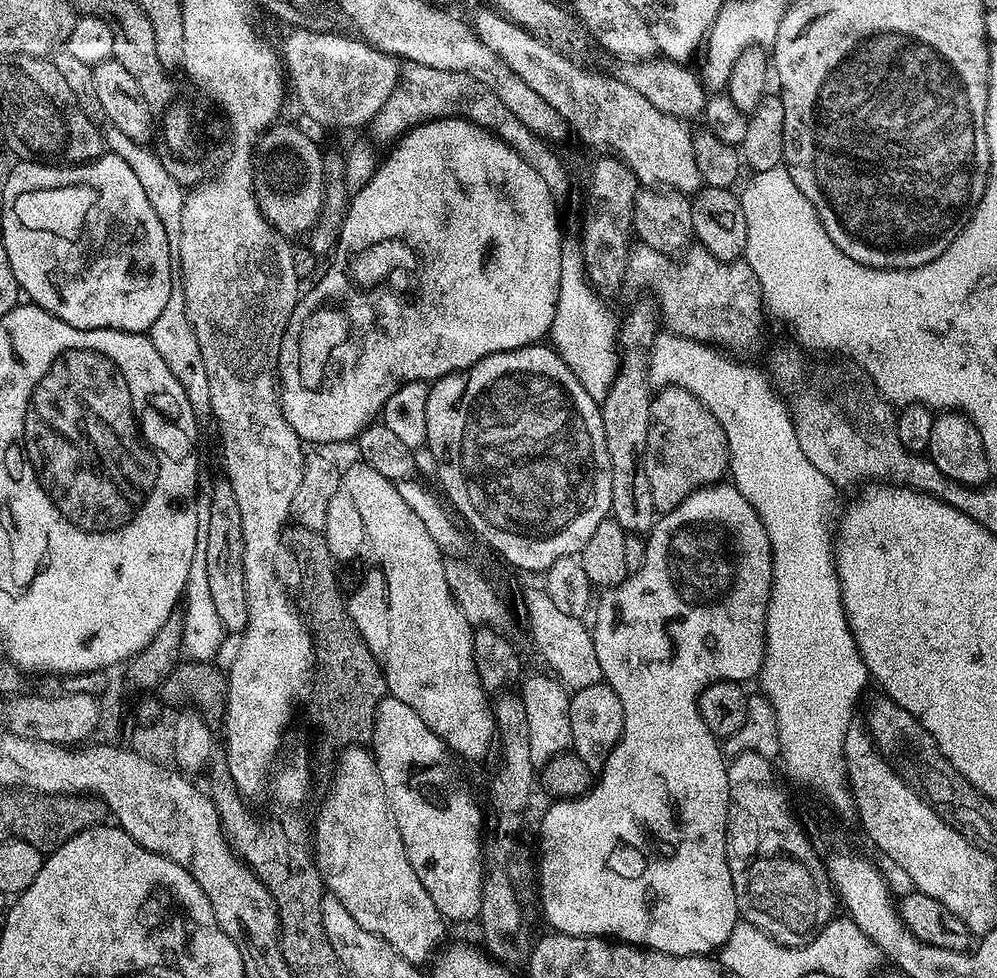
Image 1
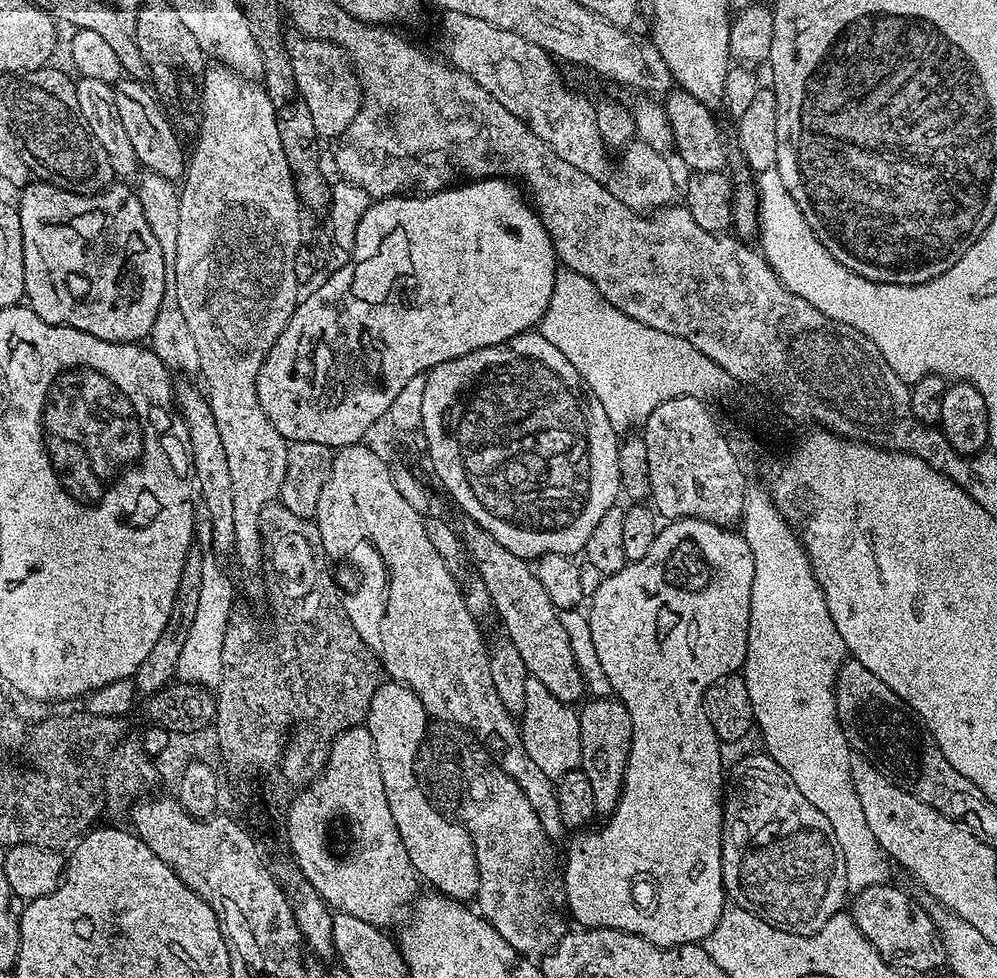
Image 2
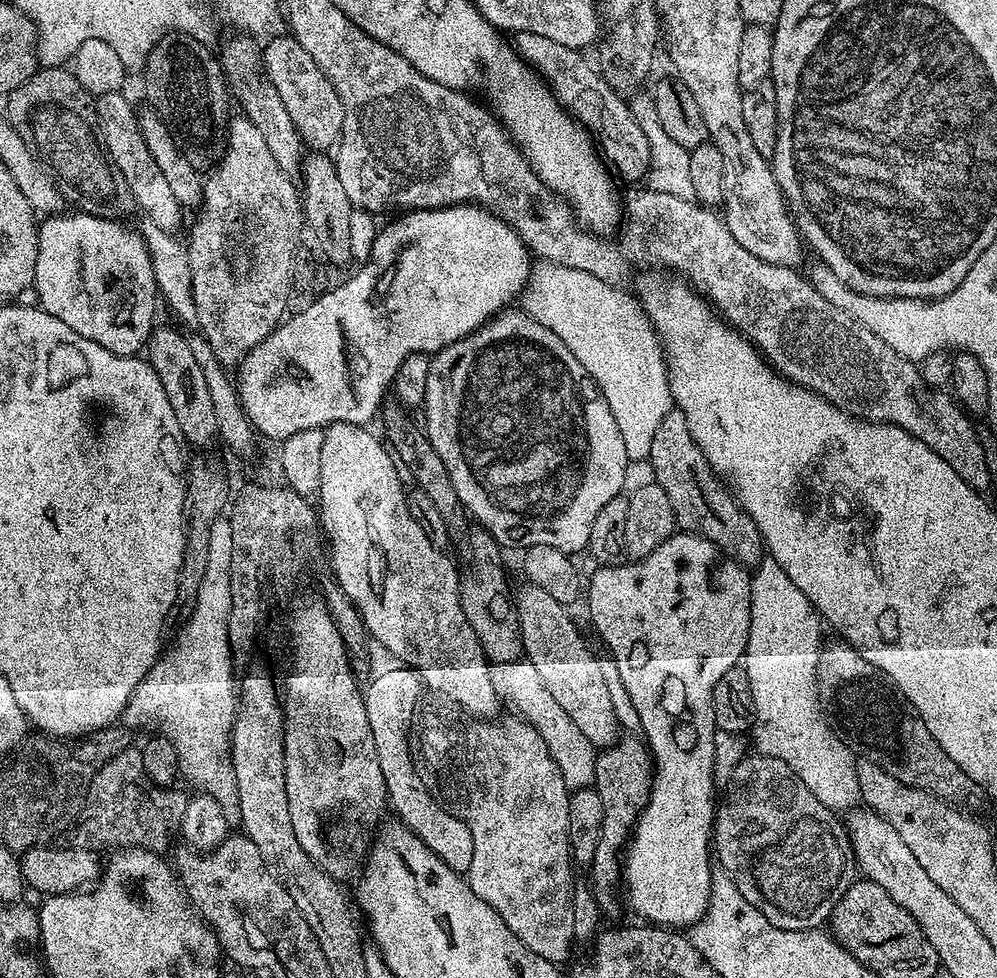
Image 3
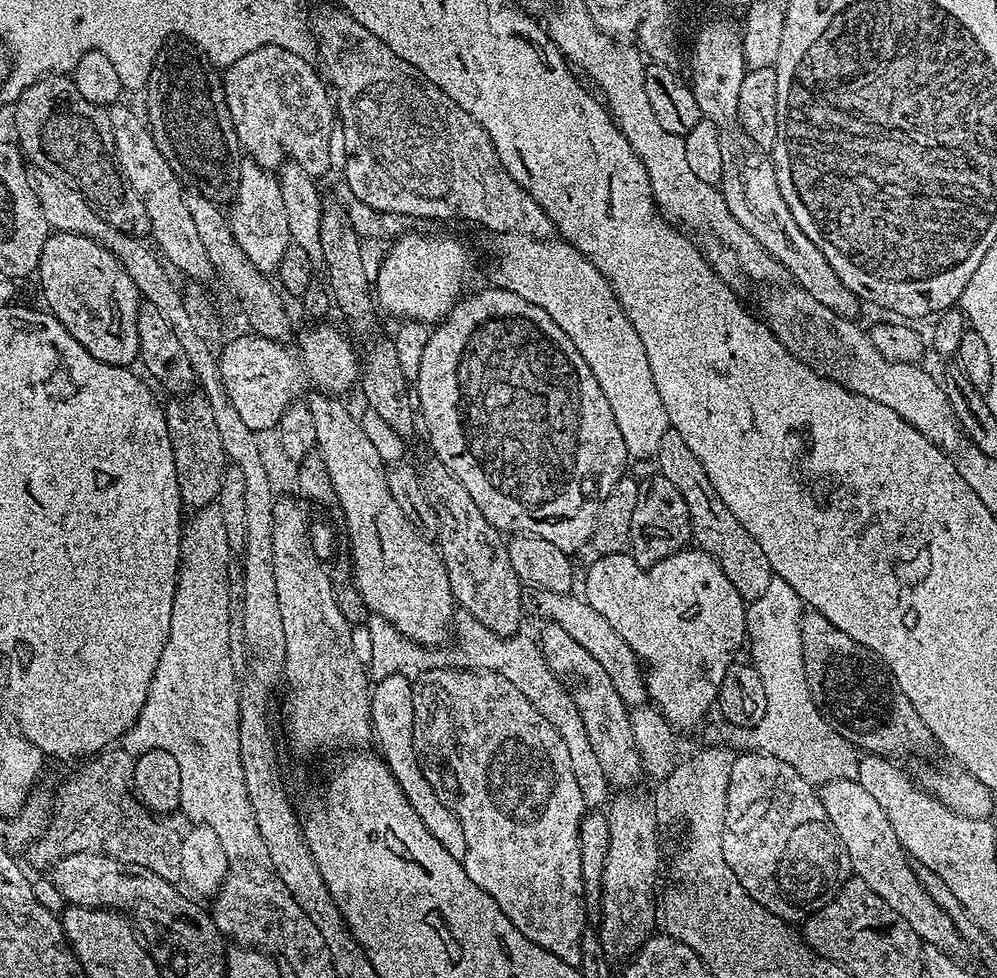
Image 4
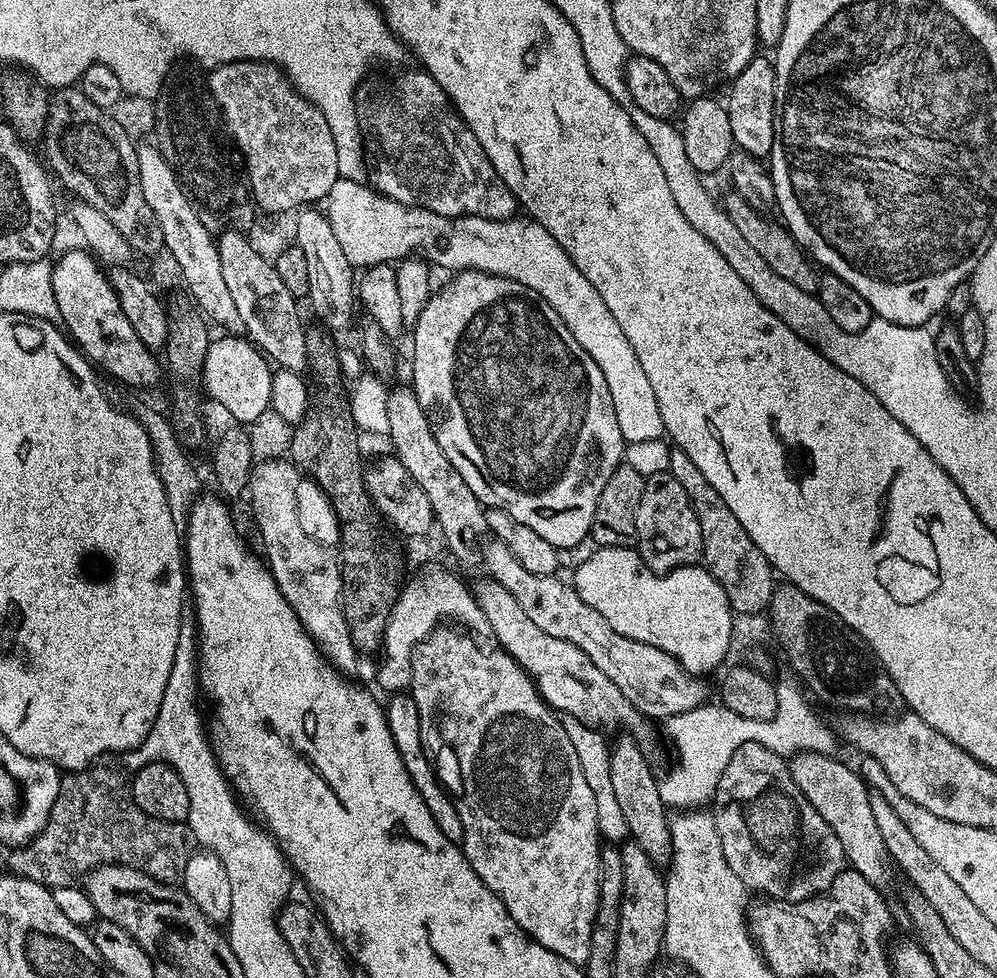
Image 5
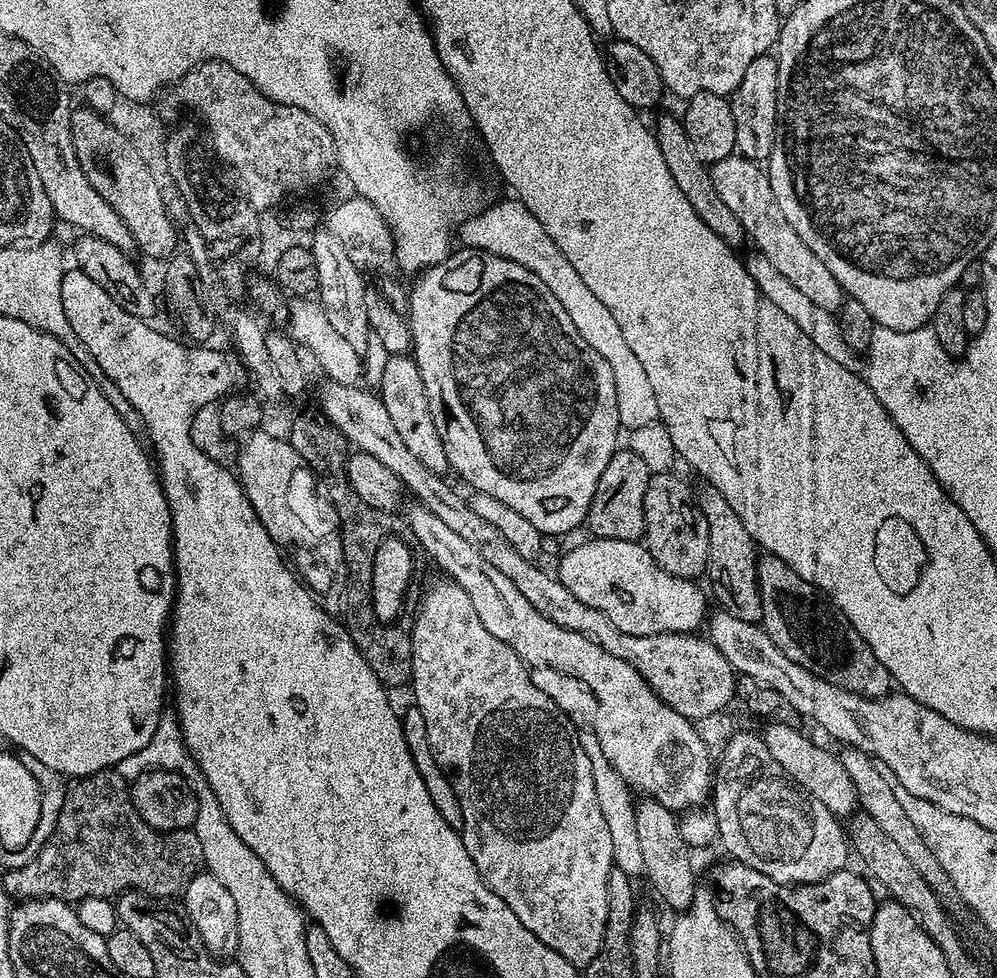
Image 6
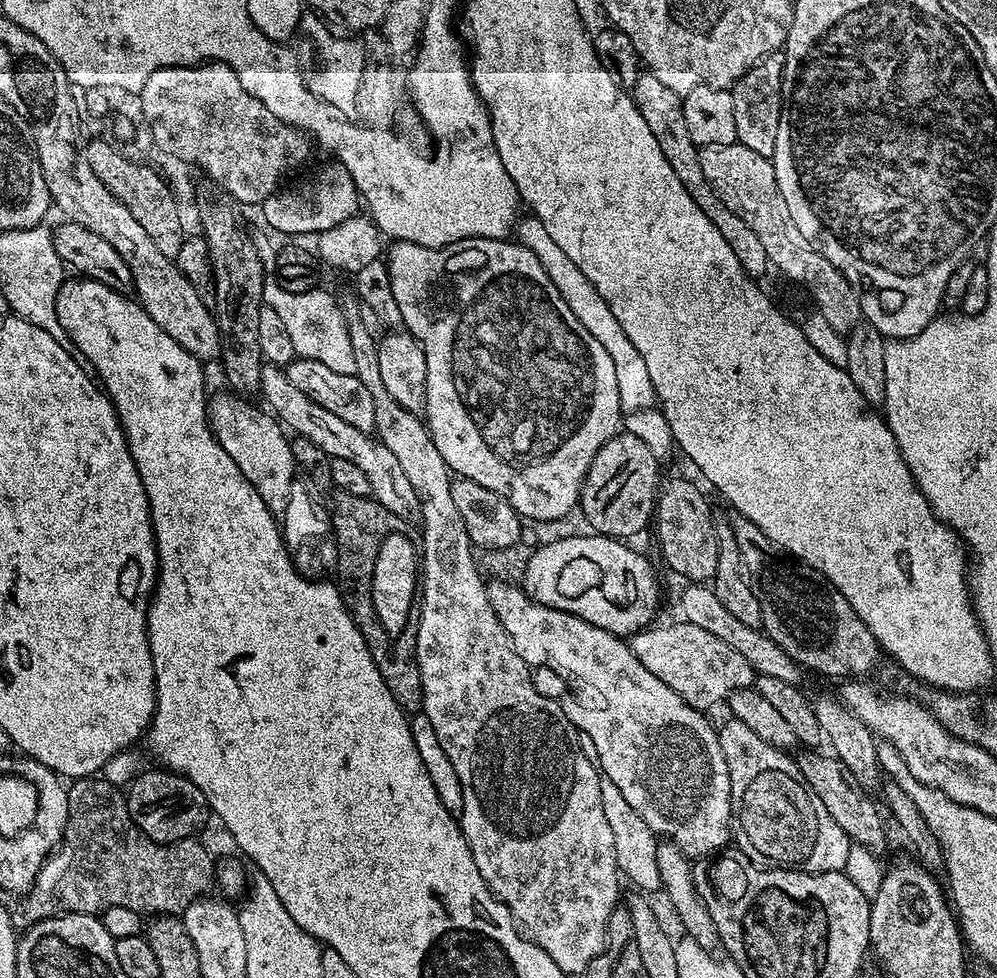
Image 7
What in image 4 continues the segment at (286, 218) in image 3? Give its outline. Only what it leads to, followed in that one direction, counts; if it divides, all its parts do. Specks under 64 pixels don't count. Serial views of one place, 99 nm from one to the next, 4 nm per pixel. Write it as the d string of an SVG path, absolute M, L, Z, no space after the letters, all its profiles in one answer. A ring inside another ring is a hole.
M250 158L245 159L240 165L240 181L230 207L232 212L230 208L227 213L228 225L232 227L238 246L242 246L257 270L265 274L275 273L292 238L279 179L269 169L258 167Z

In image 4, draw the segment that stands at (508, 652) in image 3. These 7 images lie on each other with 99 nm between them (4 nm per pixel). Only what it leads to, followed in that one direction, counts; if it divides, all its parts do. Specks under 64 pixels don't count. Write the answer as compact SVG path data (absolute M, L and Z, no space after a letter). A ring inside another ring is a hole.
M429 459L429 464L422 468L420 481L424 484L426 498L430 498L430 506L434 506L434 514L438 514L438 551L446 566L446 578L450 578L452 599L463 611L471 614L475 620L482 622L486 630L494 630L499 636L515 636L521 631L520 616L525 615L520 594L522 585L518 574L514 574L514 566L510 566L510 554L505 537L486 518L482 518L482 510L474 506L474 498L466 491L466 486L454 478L450 470L439 460Z

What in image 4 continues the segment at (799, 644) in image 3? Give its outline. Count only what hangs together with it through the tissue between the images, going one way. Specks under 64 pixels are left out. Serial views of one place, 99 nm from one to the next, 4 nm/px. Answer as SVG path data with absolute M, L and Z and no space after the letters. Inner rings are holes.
M773 575L762 598L751 601L746 611L746 640L750 648L752 644L750 663L758 670L762 686L766 689L766 714L762 714L762 722L749 729L732 728L731 747L764 752L779 758L781 762L786 762L786 766L794 766L794 770L798 770L798 774L802 774L802 778L813 786L838 778L856 779L861 753L846 738L842 738L834 726L830 726L828 719L813 702L810 686L806 682L800 596L782 577Z

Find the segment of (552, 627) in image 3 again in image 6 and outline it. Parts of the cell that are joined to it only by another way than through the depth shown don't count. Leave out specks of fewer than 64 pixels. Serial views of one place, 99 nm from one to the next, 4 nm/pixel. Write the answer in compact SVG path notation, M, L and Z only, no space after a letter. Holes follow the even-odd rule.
M640 798L635 801L634 830L638 830L638 846L642 853L643 875L648 876L654 891L664 904L675 910L686 910L698 898L696 872L692 869L692 856L688 843L682 838L677 813L656 800Z

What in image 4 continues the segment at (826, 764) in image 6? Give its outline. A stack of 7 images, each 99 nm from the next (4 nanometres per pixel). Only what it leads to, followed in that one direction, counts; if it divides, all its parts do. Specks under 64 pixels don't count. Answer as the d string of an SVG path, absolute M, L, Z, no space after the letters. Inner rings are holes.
M855 779L827 780L819 785L818 795L822 810L826 810L826 818L830 818L830 826L838 830L838 838L842 838L842 846L846 846L851 875L866 882L866 886L870 886L870 890L874 890L874 894L886 902L886 906L891 906L900 917L906 918L910 930L914 930L924 944L936 946L953 958L962 957L960 955L966 951L964 937L956 929L954 921L918 882L913 861L900 844L898 834L894 834L894 826L890 826L886 810L878 806L878 801L866 791L866 786Z

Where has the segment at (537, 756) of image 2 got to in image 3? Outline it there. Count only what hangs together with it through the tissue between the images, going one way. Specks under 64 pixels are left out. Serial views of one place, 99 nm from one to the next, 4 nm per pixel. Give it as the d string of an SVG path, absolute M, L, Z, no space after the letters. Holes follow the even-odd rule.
M521 658L510 662L509 664L498 664L492 668L492 681L496 687L497 694L500 695L501 701L513 704L515 715L520 719L528 721L542 734L546 746L550 750L550 758L558 766L566 786L572 792L577 792L583 788L593 787L596 783L594 778L594 766L596 765L597 749L593 748L591 742L574 726L570 719L570 714L558 706L558 701L551 696L546 682L542 682L538 670L527 660Z

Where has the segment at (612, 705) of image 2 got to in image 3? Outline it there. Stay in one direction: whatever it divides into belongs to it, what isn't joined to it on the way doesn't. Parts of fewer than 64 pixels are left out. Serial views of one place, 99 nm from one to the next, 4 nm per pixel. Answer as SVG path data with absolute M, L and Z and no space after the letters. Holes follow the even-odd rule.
M624 734L616 743L603 749L596 757L594 766L594 785L598 798L602 798L602 834L598 838L598 850L590 866L592 884L596 887L596 904L612 916L619 910L616 901L616 888L622 884L622 857L628 847L632 829L648 801L652 789L652 757L647 743L639 735Z

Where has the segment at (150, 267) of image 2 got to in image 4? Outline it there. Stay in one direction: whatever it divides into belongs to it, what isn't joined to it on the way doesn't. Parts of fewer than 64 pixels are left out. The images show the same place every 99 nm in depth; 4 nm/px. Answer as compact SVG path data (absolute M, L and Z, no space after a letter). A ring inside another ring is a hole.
M58 232L49 235L48 241L42 246L42 258L38 269L40 276L40 288L44 291L44 300L47 311L66 326L66 330L79 342L82 347L98 362L106 362L110 366L126 368L139 357L138 326L136 319L140 313L142 297L138 286L132 285L130 274L126 272L126 266L108 248L103 248L98 242L94 242L85 236Z

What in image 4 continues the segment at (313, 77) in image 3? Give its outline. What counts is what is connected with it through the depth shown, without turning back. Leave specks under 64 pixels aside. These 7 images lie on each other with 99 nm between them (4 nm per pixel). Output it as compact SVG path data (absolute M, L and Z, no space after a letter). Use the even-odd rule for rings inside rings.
M258 46L250 54L238 58L238 62L227 65L223 71L226 106L232 115L236 133L240 135L241 149L260 168L279 169L285 161L295 162L308 176L320 178L324 171L332 168L330 162L330 134L338 124L338 113L330 95L329 85L315 67L308 65L303 56L294 54L282 46Z

